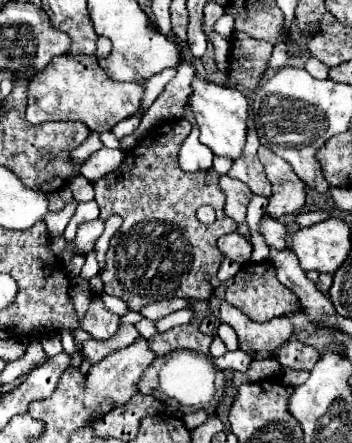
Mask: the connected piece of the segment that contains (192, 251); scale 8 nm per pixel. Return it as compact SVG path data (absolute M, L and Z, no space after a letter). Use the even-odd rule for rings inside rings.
M186 118L152 128L138 146L126 152L118 170L92 184L100 218L106 220L112 214L120 214L124 220L106 252L106 268L100 274L104 292L122 298L128 308L136 312L146 304L172 296L208 300L220 286L216 272L224 260L216 248L216 240L238 228L238 224L224 214L224 194L216 184L218 174L212 168L196 174L186 174L178 168L176 156L190 130L192 124ZM204 204L216 210L214 224L202 224L196 218L196 210Z

